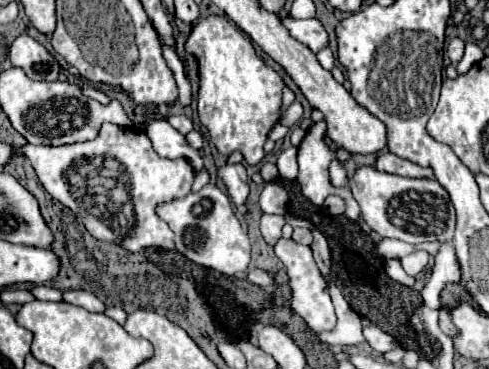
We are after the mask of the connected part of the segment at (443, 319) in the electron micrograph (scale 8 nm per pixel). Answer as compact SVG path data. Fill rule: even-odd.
M441 309L439 311L439 323L441 323L441 329L449 335L449 337L455 337L455 327L451 325L451 311L449 309Z

